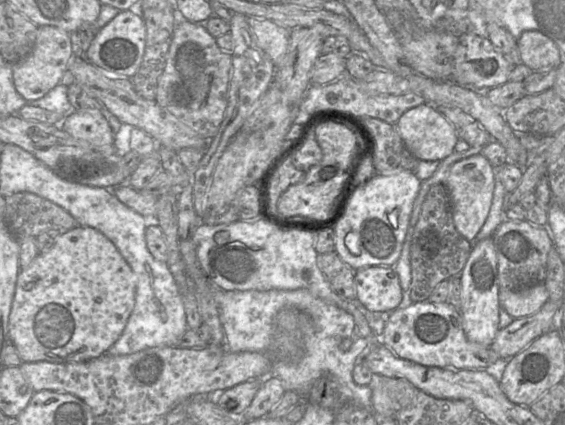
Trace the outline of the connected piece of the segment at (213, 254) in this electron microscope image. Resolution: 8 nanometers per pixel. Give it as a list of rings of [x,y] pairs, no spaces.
[[[258,217],[255,221],[230,224],[200,224],[194,232],[196,254],[207,278],[226,291],[307,289],[314,296],[343,309],[354,317],[354,335],[372,337],[368,323],[357,308],[357,299],[350,300],[335,293],[317,266],[315,232],[281,229]]]

